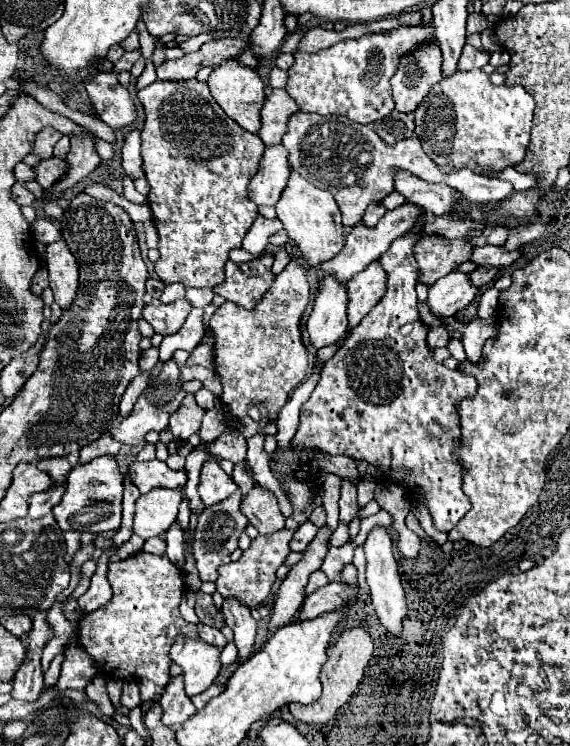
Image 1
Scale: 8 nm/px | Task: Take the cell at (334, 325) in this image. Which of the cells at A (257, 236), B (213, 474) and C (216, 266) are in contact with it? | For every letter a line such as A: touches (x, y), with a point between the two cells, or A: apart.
A: apart
B: apart
C: apart

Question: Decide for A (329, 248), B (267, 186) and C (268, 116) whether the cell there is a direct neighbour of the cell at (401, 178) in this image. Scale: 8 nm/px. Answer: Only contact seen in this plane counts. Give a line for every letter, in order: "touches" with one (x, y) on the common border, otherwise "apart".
A: apart
B: apart
C: apart

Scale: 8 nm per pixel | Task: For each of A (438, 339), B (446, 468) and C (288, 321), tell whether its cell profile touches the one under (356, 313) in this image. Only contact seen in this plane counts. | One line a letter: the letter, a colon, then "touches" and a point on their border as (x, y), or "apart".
A: apart
B: touches (380, 298)
C: apart

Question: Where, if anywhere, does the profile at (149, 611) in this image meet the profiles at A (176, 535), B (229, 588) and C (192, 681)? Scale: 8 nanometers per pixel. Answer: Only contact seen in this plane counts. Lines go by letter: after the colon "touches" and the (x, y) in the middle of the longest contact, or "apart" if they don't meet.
A: touches (172, 562)
B: apart
C: touches (175, 641)

